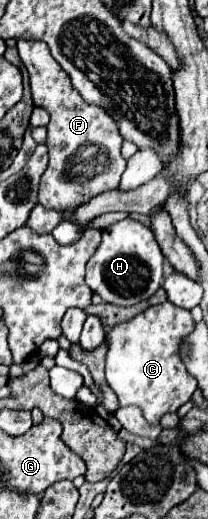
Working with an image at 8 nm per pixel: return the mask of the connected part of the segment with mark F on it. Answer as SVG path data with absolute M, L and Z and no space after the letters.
M17 41L19 57L29 73L33 103L47 109L51 121L47 125L49 167L41 175L37 201L47 209L75 209L91 197L117 189L121 173L125 171L125 159L121 157L121 135L117 123L101 107L85 103L77 89L69 83L69 75L57 67L49 47L41 41Z

